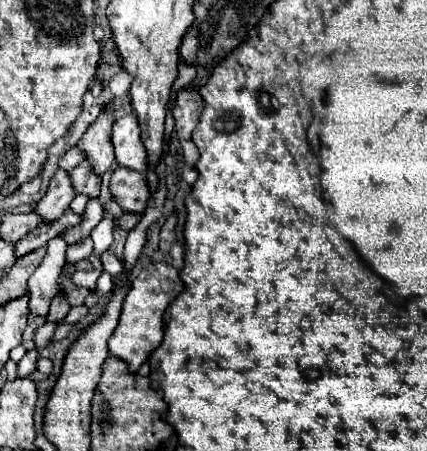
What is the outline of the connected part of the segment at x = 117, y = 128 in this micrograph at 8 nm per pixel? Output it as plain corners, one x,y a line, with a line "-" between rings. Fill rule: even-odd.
126,115
112,125
110,141
114,147
114,157
118,167
134,169
138,173
146,173
146,149
140,141
140,129
136,115

